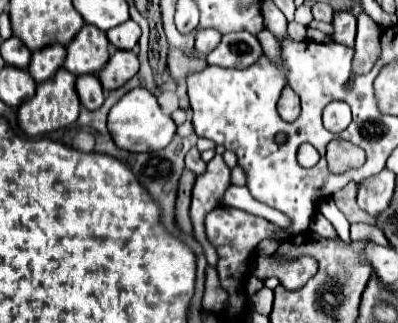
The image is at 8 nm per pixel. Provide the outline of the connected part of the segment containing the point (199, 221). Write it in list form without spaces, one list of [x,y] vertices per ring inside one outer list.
[[[215,155],[207,163],[207,171],[197,177],[195,187],[193,187],[193,199],[191,199],[191,221],[193,221],[193,235],[201,243],[205,251],[205,259],[211,267],[217,265],[217,253],[215,247],[207,241],[205,237],[205,215],[219,205],[219,199],[223,197],[225,189],[231,185],[229,183],[229,167],[225,165],[221,155]]]

